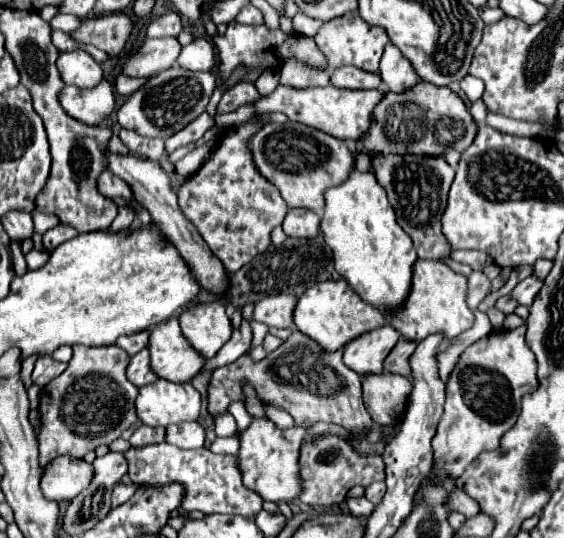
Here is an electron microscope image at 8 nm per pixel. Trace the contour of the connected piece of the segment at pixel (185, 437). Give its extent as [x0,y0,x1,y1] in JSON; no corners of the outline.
[165,421,205,449]

